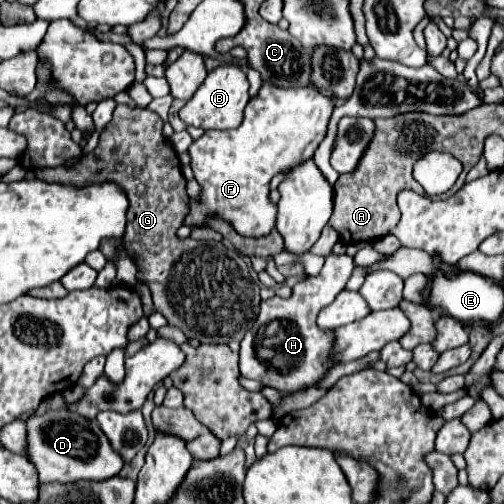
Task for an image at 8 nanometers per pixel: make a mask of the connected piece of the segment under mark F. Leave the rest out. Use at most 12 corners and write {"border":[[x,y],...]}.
{"border":[[263,81],[237,129],[189,147],[201,197],[217,215],[267,235],[269,181],[313,157],[333,101]]}

